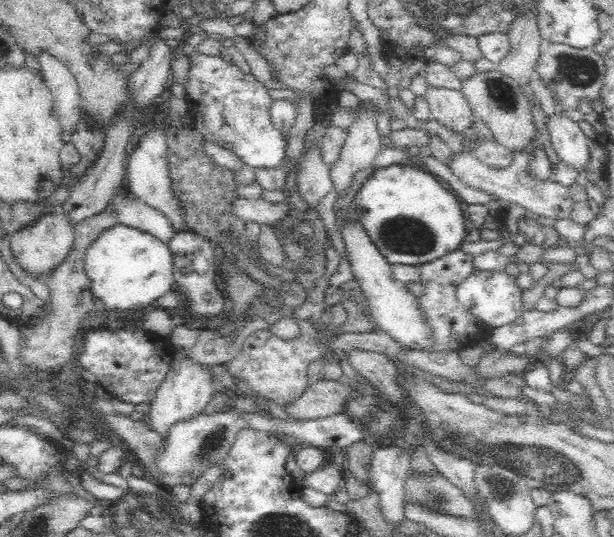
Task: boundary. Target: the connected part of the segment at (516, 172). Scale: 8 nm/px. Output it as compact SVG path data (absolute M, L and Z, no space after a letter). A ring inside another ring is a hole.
M466 152L457 157L454 156L452 173L465 185L488 195L494 195L501 202L518 204L524 210L529 210L534 216L544 216L544 218L552 219L554 222L562 218L569 218L572 206L575 203L569 190L549 179L540 181L534 178L534 174L529 172L530 168L528 166L528 157L520 153L514 155L512 164L506 170L498 170L497 168L480 164L476 159L472 158L470 153Z

